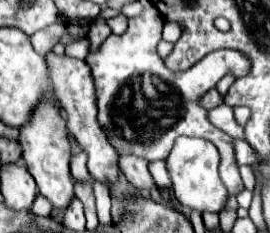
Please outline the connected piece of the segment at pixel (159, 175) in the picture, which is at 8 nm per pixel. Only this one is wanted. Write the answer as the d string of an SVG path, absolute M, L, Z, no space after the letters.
M149 162L149 172L151 172L157 188L169 188L171 190L171 180L169 180L169 172L165 168L165 162Z

